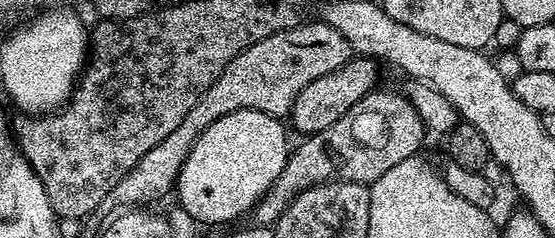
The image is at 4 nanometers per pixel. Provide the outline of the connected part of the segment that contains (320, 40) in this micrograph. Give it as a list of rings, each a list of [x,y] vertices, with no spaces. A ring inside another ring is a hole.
[[[303,23],[294,29],[268,35],[268,39],[260,39],[260,43],[236,55],[236,59],[224,67],[212,87],[200,95],[196,107],[184,115],[184,123],[180,123],[180,127],[176,127],[176,131],[172,131],[164,143],[152,147],[152,151],[148,151],[148,155],[144,155],[144,159],[140,159],[140,163],[124,179],[120,179],[120,183],[116,183],[108,198],[109,204],[122,205],[118,207],[149,206],[149,201],[164,196],[169,189],[171,192],[177,186],[184,159],[188,159],[199,135],[212,127],[216,119],[224,119],[224,115],[232,115],[232,111],[241,109],[264,111],[273,117],[285,118],[294,107],[296,95],[300,95],[300,91],[304,91],[312,79],[320,79],[347,65],[352,50],[340,31],[325,23],[310,24]]]

